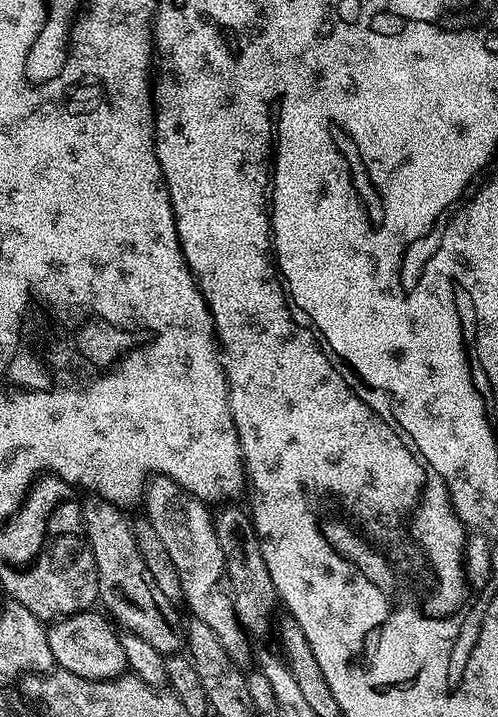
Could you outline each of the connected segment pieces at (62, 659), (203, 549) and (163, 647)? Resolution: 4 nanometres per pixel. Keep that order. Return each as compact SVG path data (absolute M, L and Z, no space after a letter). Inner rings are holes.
M96 611L71 612L53 619L47 625L50 654L63 671L78 674L78 678L112 680L128 668L126 650L122 650L120 636L109 617L103 611Z
M153 475L151 479L147 481L146 487L142 493L142 505L144 504L143 511L146 513L149 522L152 523L152 529L154 534L158 534L158 538L162 538L163 544L166 546L166 551L170 554L170 562L174 562L174 570L178 574L178 582L182 582L182 600L183 603L188 603L188 608L192 611L191 615L197 620L206 622L206 626L210 626L210 630L214 630L214 634L218 634L218 642L222 642L222 650L226 650L226 654L230 654L230 658L236 661L237 664L244 666L246 662L250 660L250 652L248 656L248 642L249 637L243 628L240 627L240 619L236 617L236 611L232 605L232 593L228 591L226 587L226 573L224 571L224 555L222 554L222 546L218 542L216 537L216 525L214 523L213 513L208 513L209 505L203 500L199 500L198 497L190 495L185 488L180 487L179 484L174 483L169 476L157 476Z
M92 494L87 497L88 501L80 504L80 523L84 526L84 537L88 539L90 550L94 554L94 566L98 570L98 600L106 609L107 615L121 629L138 634L163 654L179 653L182 648L182 624L176 621L176 612L173 601L158 590L154 578L150 578L150 570L146 570L146 562L142 562L142 554L138 554L136 539L132 533L129 517L124 517L119 507L110 501L102 499L101 496Z

